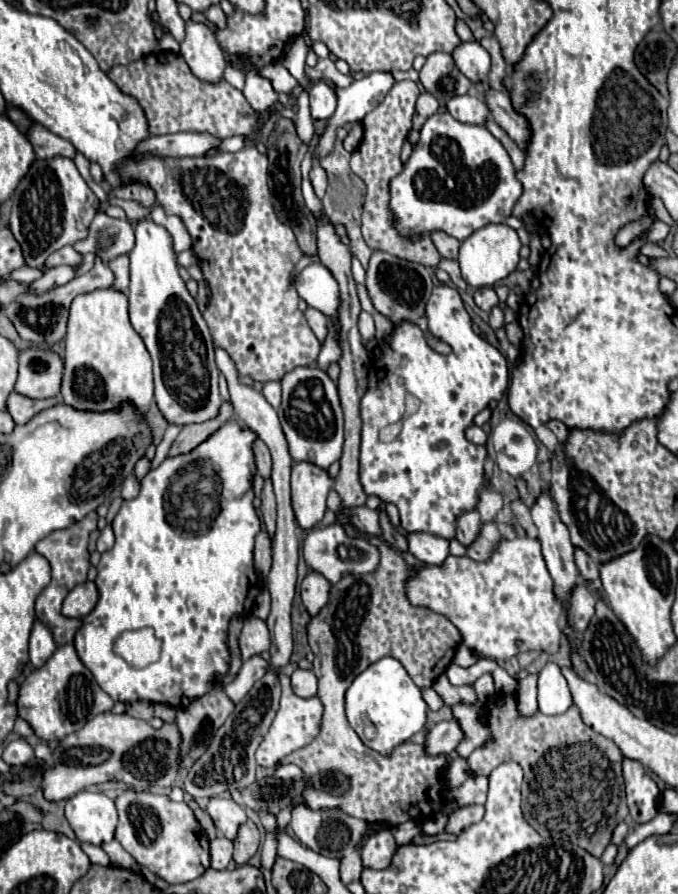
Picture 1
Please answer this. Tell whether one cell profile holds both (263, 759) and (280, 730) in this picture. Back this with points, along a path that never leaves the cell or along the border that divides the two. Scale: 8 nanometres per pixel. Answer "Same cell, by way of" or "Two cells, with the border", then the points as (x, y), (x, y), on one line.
Same cell, by way of (277, 747)

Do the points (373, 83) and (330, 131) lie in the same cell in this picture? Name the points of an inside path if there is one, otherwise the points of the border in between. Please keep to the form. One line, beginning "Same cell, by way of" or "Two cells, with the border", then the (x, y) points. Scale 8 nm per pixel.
Same cell, by way of (340, 112)

